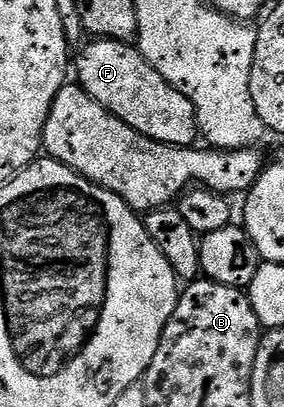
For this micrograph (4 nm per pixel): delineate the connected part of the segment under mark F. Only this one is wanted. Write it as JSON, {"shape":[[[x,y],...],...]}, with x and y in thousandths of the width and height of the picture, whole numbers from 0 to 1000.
{"shape":[[[327,93],[310,103],[317,108],[303,106],[282,120],[289,128],[275,138],[268,130],[264,138],[264,197],[306,233],[335,241],[335,251],[349,251],[349,260],[384,268],[387,280],[419,290],[419,300],[447,300],[447,310],[461,310],[461,319],[475,319],[546,349],[574,349],[609,364],[662,364],[697,351],[694,283],[687,260],[673,260],[673,241],[630,231],[630,221],[616,221],[616,211],[602,211],[602,201],[588,201],[588,192],[574,192],[574,182],[560,182],[560,172],[546,172],[546,162],[532,162],[496,140],[496,125],[482,115],[433,101],[373,96]]]}

